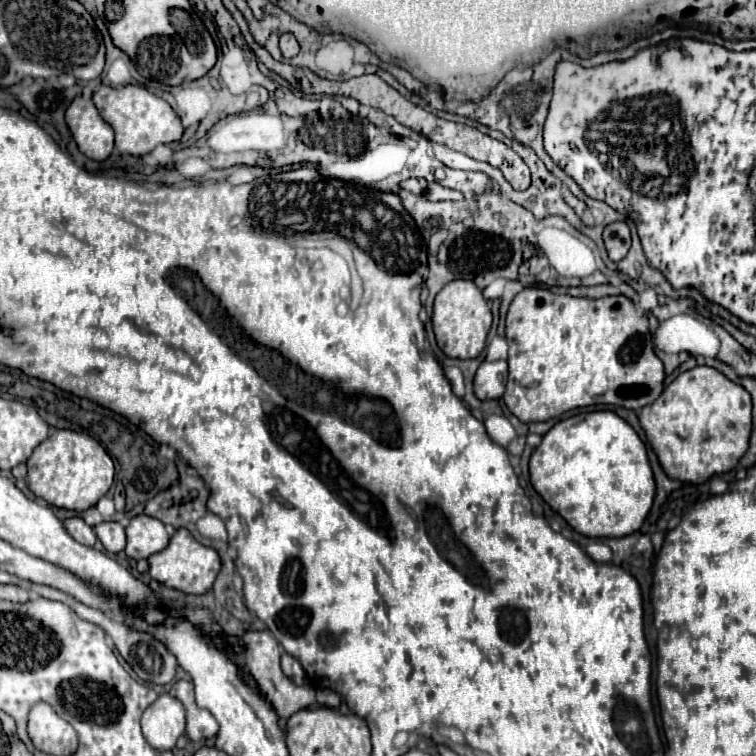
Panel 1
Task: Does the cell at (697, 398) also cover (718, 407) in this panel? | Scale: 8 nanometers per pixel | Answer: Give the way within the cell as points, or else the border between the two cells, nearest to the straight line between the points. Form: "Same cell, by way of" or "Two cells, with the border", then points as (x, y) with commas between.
Same cell, by way of (708, 406)

